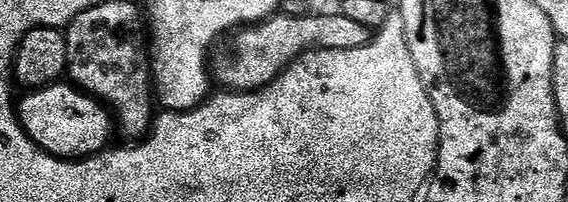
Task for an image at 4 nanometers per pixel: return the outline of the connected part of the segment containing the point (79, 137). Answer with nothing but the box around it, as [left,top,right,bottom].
[16,84,112,159]

